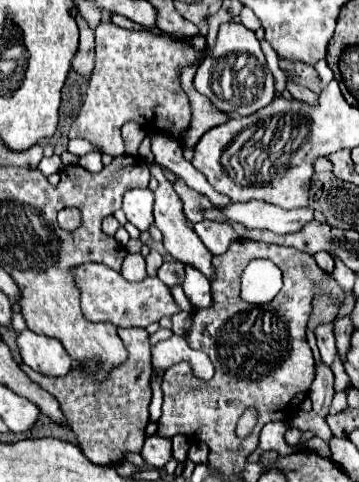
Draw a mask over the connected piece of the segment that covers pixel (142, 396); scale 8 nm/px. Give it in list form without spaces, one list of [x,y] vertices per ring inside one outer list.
[[[119,328],[119,338],[127,348],[127,360],[115,366],[105,380],[97,380],[99,362],[81,360],[65,376],[43,376],[27,366],[23,372],[43,390],[47,390],[61,406],[67,428],[77,436],[79,448],[87,460],[99,466],[117,466],[129,452],[139,452],[145,440],[145,426],[149,420],[151,402],[151,352],[145,330]]]

